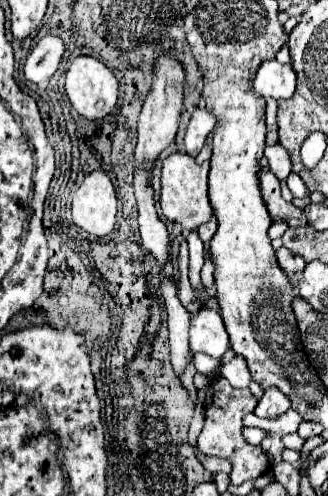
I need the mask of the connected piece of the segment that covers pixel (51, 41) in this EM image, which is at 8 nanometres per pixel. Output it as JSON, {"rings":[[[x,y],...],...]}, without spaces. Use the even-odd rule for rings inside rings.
{"rings":[[[44,36],[30,52],[24,64],[24,76],[30,82],[42,82],[54,76],[64,54],[64,42],[56,36]]]}

